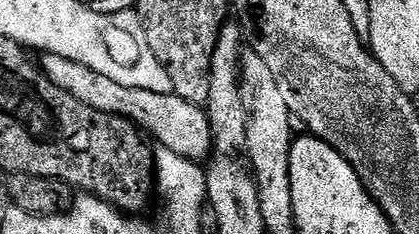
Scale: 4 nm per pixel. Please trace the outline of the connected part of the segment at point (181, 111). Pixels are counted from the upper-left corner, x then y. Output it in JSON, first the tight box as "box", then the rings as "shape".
{"box":[38,54,213,161],"shape":[[[45,54],[41,59],[44,60],[39,60],[38,66],[51,83],[66,89],[66,93],[78,97],[78,101],[90,105],[90,109],[131,119],[157,144],[160,142],[159,146],[163,150],[173,151],[183,159],[193,161],[207,160],[213,154],[212,126],[203,106],[192,104],[175,93],[158,93],[150,89],[130,89],[126,85],[118,85],[118,81],[110,81],[110,77],[102,77],[102,73],[94,73],[94,69],[66,57]]]}

